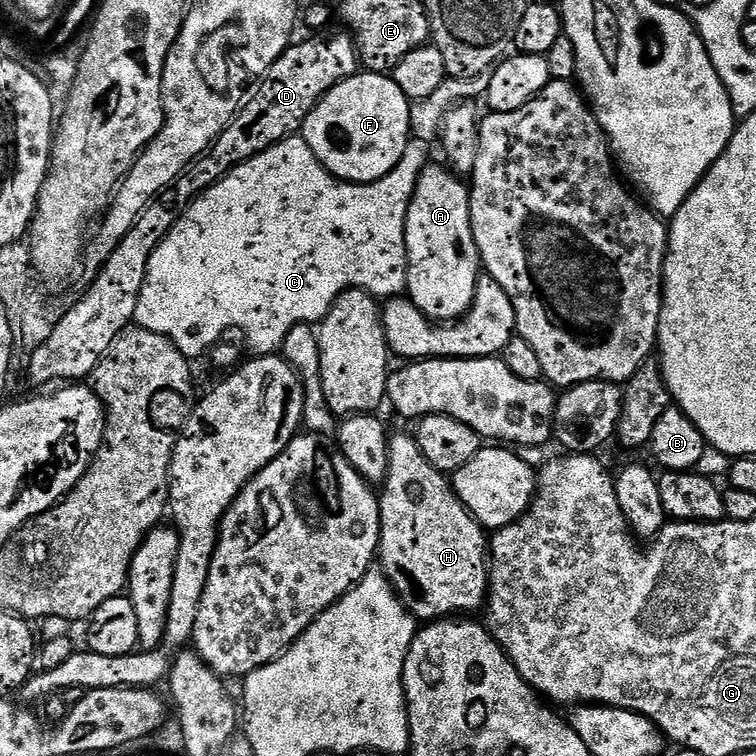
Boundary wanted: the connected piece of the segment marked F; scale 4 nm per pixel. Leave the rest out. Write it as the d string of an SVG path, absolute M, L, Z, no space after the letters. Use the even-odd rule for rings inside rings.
M357 71L355 76L339 80L314 106L314 110L304 119L302 135L304 141L314 150L318 162L338 180L348 180L352 184L369 184L394 170L398 158L406 150L412 128L413 105L398 90L391 75L382 72Z

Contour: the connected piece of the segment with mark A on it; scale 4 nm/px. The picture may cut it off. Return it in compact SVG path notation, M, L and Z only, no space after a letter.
M429 163L417 177L416 189L406 214L406 296L429 320L455 322L467 314L472 304L476 282L482 275L482 265L470 222L469 185L465 181L463 184L453 171L440 164Z

